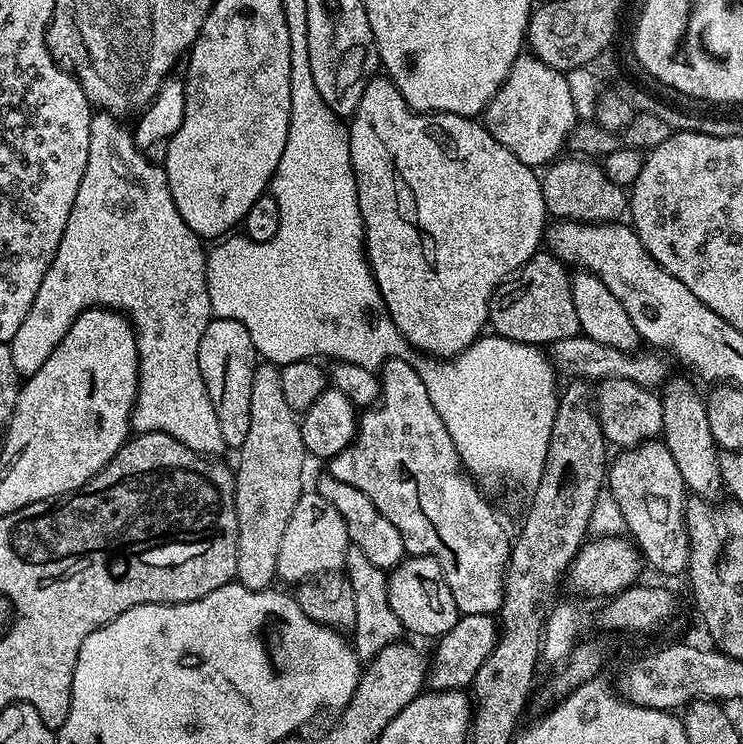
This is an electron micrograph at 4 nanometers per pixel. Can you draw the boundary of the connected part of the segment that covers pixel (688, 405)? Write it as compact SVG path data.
M669 379L662 388L662 442L670 450L670 458L674 458L674 466L678 466L678 474L682 474L685 489L698 498L714 498L720 494L722 485L720 482L720 455L714 438L710 434L710 422L708 410L702 396L699 396L686 381Z

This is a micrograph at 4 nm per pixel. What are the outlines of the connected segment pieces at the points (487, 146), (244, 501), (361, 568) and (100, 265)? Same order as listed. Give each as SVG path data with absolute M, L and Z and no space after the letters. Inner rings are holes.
M384 74L373 75L361 87L361 98L352 112L347 130L352 169L356 175L358 190L356 201L360 203L364 219L364 247L368 253L368 265L372 267L372 276L380 288L384 305L388 307L388 316L405 341L411 347L413 344L420 354L427 354L432 358L451 358L465 352L485 331L488 324L488 303L491 302L497 286L519 272L520 267L532 259L541 247L546 234L546 209L544 195L540 189L541 177L517 156L510 154L510 150L506 150L502 142L495 140L479 119L449 112L416 112L406 102L406 98L402 98L396 83Z
M259 361L254 378L251 379L250 427L242 447L238 450L238 466L234 468L233 492L235 514L238 518L238 554L235 560L236 580L252 591L264 591L277 579L278 553L282 537L289 524L290 514L304 493L302 476L304 460L308 455L302 442L301 430L296 414L290 410L283 397L280 368L268 361Z
M349 547L342 572L348 577L350 590L354 590L356 624L350 629L350 636L354 641L356 657L362 662L367 662L373 660L386 646L397 643L405 635L405 631L398 620L398 614L390 610L388 572L385 569L374 566L374 562L369 562L366 554L362 554L362 550Z
M102 114L93 115L90 126L90 154L86 158L86 174L82 174L82 182L78 186L78 195L74 197L74 206L70 206L70 218L66 218L66 230L62 230L62 238L58 242L58 250L50 262L50 270L42 278L42 286L38 286L38 294L34 294L34 306L30 306L30 314L22 318L22 326L18 326L18 334L10 342L12 357L14 358L14 370L22 378L33 376L50 358L54 345L62 342L66 330L78 318L80 312L88 308L111 308L113 312L126 314L132 330L136 334L136 353L140 359L140 385L136 388L136 399L132 407L131 427L137 433L141 432L165 432L170 434L180 444L185 444L191 452L197 452L199 456L209 458L219 457L219 452L225 451L222 430L218 427L218 414L214 414L214 406L208 397L208 391L204 385L202 372L198 370L198 346L202 342L202 334L206 334L206 326L213 320L212 307L210 306L210 294L206 282L206 248L203 248L201 237L195 236L182 222L182 214L178 214L178 206L174 206L174 198L170 194L168 179L163 167L159 163L151 164L148 156L139 151L133 140L133 133L124 129L115 117Z

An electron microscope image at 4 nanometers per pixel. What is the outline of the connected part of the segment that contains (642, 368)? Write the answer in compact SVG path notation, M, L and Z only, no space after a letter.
M583 334L574 338L562 338L550 346L552 367L556 369L561 377L575 377L575 379L585 382L599 382L609 378L622 378L649 390L659 389L666 380L666 375L664 376L664 364L655 355L659 356L652 350L623 352L617 348L606 346L602 342L594 342L589 336Z

